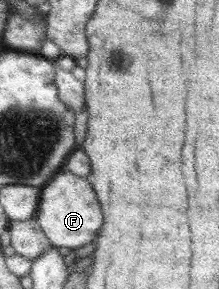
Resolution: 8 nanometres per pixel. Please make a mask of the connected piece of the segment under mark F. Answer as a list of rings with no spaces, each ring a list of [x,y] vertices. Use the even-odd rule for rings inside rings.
[[[63,169],[41,187],[34,218],[51,246],[69,249],[80,248],[94,240],[103,223],[101,204],[89,181]]]

